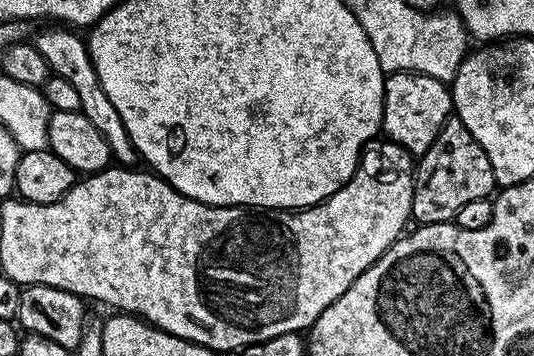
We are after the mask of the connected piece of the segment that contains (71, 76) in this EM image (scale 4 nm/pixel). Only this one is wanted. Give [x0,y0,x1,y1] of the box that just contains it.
[34,26,138,166]

